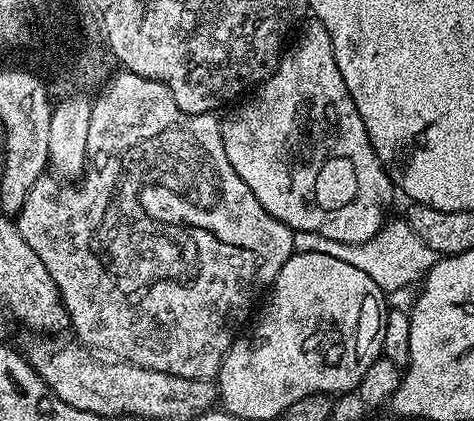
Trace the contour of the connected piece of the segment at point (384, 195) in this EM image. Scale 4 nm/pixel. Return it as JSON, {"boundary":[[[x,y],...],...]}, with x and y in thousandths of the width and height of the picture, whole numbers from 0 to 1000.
{"boundary":[[[658,43],[622,86],[597,116],[591,152],[538,211],[540,230],[500,245],[500,257],[464,285],[468,347],[477,347],[477,375],[485,375],[502,423],[527,442],[536,470],[580,523],[622,549],[669,551],[709,577],[768,577],[810,539],[810,501],[827,475],[831,439],[772,318],[764,271],[755,271],[730,195],[722,195],[688,62]]]}

